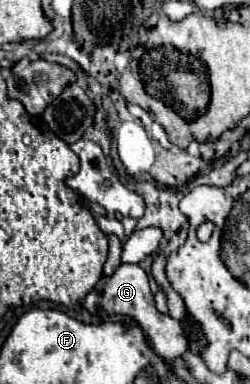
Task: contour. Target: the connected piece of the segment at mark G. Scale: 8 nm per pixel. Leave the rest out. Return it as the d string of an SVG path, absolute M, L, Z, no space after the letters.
M120 264L120 268L116 268L112 276L102 276L98 284L86 294L84 306L88 308L90 314L102 316L102 318L114 316L114 314L130 316L132 320L136 320L136 324L144 328L144 332L148 332L148 340L152 348L156 348L156 352L160 352L160 356L168 360L182 358L182 354L186 352L186 338L184 338L180 322L168 314L158 312L154 294L150 292L148 274L138 264Z

